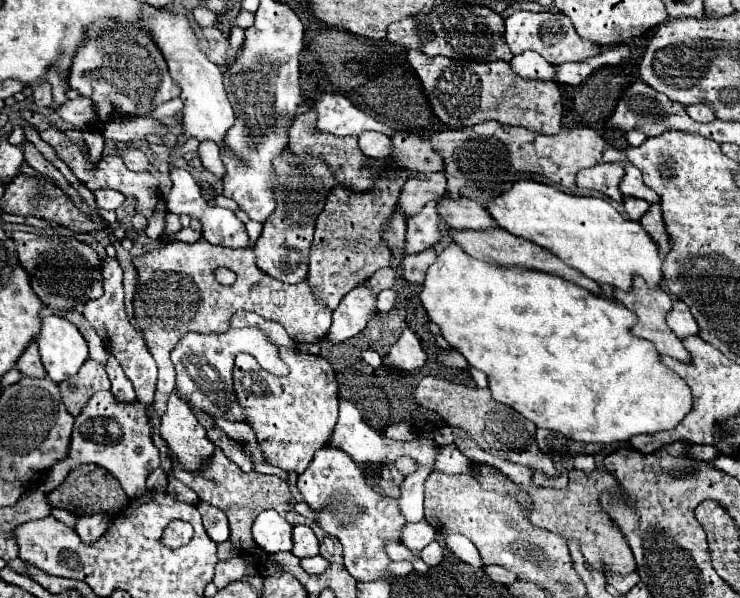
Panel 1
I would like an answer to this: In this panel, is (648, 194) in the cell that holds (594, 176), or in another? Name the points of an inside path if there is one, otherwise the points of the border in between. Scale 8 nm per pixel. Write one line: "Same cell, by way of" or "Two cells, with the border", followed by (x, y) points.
Two cells, with the border (621, 163), (624, 167), (625, 174), (624, 177), (621, 179), (621, 182), (619, 183), (619, 189), (621, 190), (622, 196), (624, 198)

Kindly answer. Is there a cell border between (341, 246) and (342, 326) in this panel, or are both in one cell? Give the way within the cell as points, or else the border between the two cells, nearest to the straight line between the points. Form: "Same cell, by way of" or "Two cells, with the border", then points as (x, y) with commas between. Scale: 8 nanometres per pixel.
Two cells, with the border (333, 310), (339, 306), (341, 299), (353, 287), (367, 280)

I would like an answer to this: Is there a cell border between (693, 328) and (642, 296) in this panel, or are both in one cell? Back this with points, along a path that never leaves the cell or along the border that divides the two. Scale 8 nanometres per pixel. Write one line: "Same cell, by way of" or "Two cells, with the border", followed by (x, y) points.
Two cells, with the border (674, 301), (673, 309), (671, 309), (667, 317), (667, 325), (669, 325), (677, 337), (683, 340)

